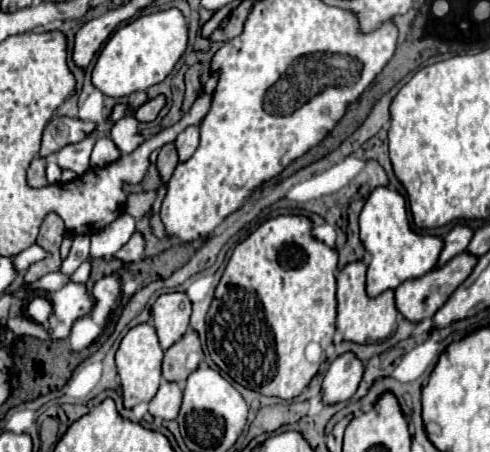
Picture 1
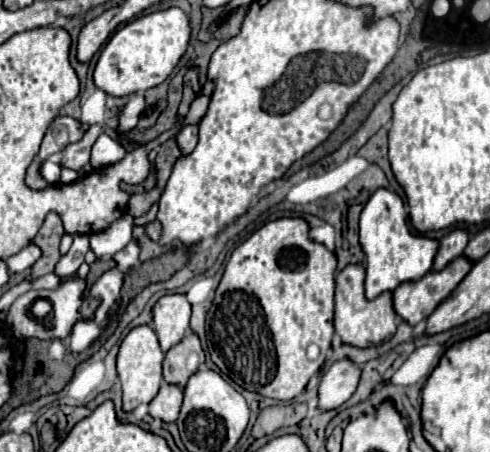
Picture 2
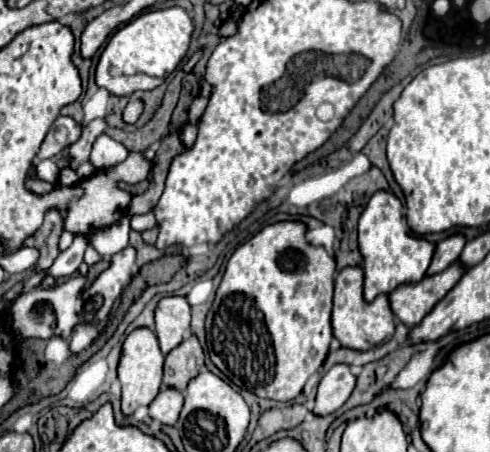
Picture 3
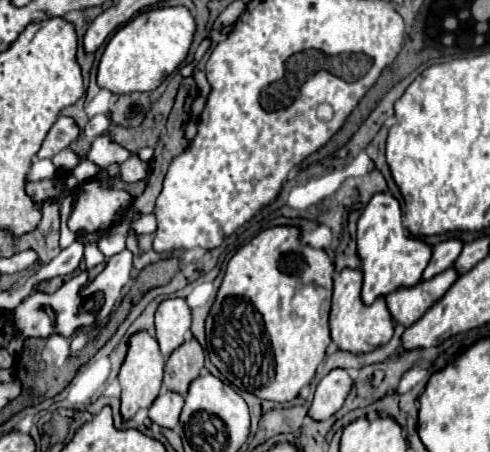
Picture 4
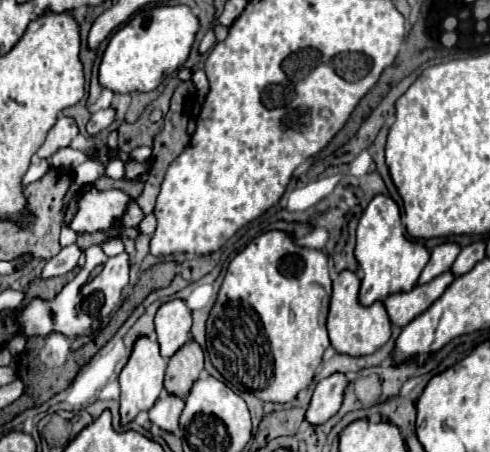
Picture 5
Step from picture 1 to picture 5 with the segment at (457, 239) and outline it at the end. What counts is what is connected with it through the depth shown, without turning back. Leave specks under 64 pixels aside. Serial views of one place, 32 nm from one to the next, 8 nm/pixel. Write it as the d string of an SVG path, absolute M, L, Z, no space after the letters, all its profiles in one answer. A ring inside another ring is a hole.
M444 242L444 244L438 244L434 250L432 250L432 256L430 256L430 262L426 264L418 284L424 284L424 280L432 280L432 276L438 276L440 272L446 272L448 268L452 268L456 256L460 252L460 246L456 242Z

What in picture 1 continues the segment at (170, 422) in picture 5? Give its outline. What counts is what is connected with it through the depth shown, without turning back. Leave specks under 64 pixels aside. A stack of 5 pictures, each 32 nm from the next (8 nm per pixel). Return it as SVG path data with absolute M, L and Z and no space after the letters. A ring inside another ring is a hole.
M162 380L156 396L150 400L150 414L160 416L164 420L172 420L178 416L180 402L182 402L182 390L178 382Z

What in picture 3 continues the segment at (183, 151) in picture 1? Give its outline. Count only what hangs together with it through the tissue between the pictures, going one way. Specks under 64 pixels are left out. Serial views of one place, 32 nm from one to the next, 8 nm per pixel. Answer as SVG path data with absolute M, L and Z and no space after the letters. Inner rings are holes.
M187 123L184 126L184 128L182 128L182 134L180 134L180 142L184 144L184 148L186 148L186 150L190 150L190 148L194 146L197 134L198 134L197 125Z

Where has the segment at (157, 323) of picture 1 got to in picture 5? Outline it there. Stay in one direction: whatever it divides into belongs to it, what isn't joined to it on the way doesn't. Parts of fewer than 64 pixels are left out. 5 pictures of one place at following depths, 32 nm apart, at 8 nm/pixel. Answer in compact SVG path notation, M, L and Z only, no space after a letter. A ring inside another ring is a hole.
M184 300L164 302L156 312L156 334L160 344L160 354L170 358L188 338L190 338L192 316Z

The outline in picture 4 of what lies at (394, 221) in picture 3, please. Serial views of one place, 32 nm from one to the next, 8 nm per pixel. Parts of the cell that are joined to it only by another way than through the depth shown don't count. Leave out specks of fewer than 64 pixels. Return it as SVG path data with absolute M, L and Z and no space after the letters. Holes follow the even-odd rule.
M378 192L372 196L358 220L358 256L362 258L364 276L362 300L372 304L378 296L386 296L404 284L418 284L432 258L432 246L414 238L402 224L400 202L390 192Z

